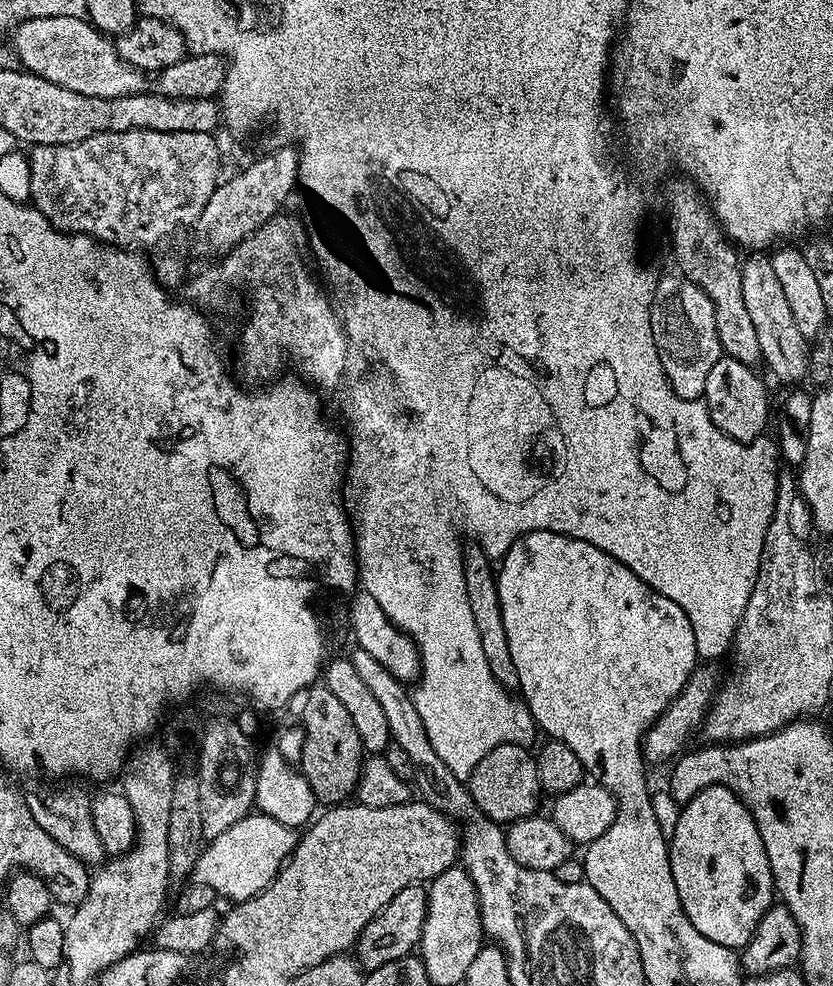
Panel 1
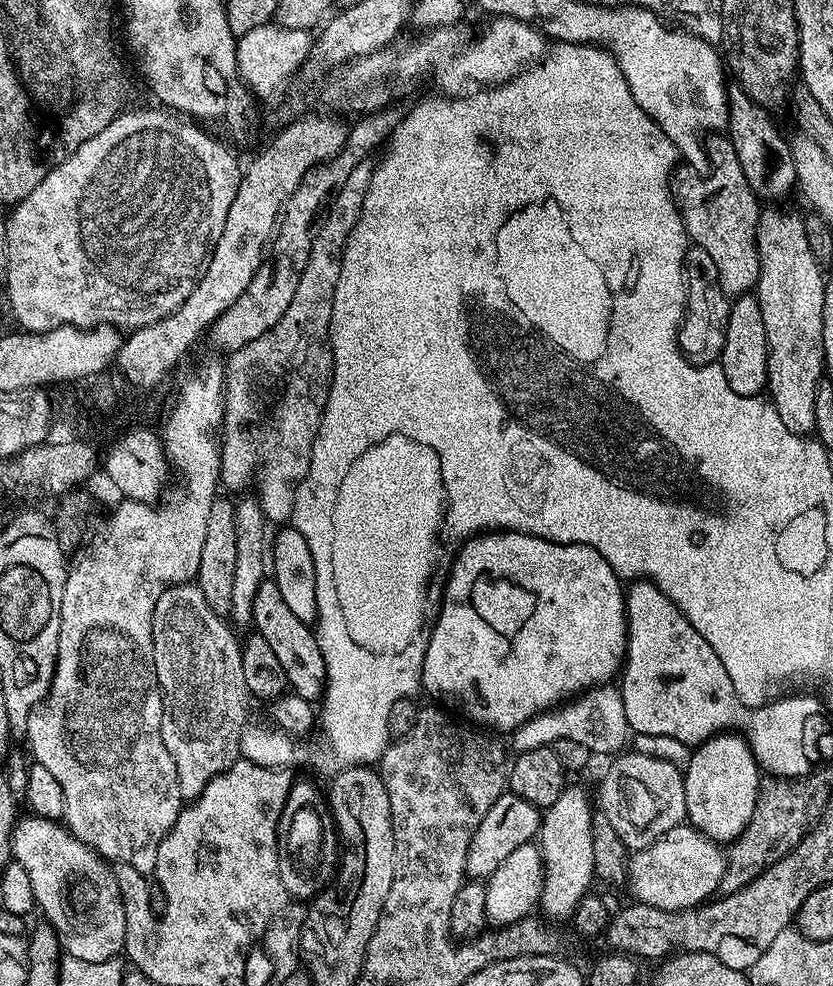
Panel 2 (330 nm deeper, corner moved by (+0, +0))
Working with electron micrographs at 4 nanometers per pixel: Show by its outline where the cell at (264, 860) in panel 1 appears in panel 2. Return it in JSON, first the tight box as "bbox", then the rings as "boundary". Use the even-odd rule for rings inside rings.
{"bbox":[12,814,128,962],"boundary":[[[35,814],[21,815],[12,832],[12,859],[26,866],[34,885],[36,907],[49,920],[50,928],[60,939],[60,947],[68,956],[85,962],[106,962],[125,951],[128,939],[126,896],[120,893],[120,880],[112,873],[113,865],[81,840],[77,840],[63,823]]]}

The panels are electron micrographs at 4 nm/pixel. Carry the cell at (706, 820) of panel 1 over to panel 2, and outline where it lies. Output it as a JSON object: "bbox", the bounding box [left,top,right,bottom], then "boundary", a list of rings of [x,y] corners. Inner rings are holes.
{"bbox":[683,732,762,842],"boundary":[[[722,732],[705,744],[695,745],[688,765],[683,765],[687,823],[717,842],[736,840],[750,822],[758,798],[762,769],[747,740],[739,734]],[[725,840],[725,841],[724,841]]]}

